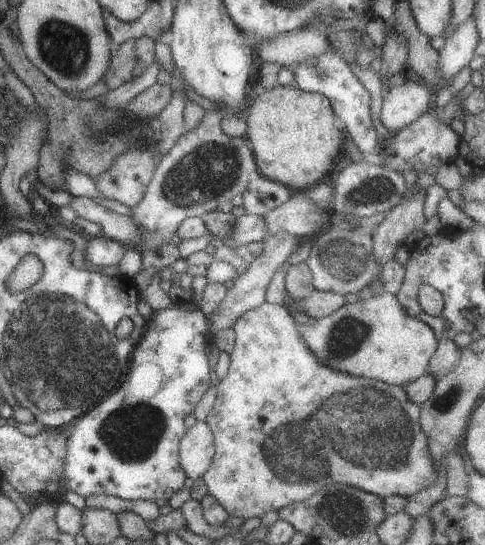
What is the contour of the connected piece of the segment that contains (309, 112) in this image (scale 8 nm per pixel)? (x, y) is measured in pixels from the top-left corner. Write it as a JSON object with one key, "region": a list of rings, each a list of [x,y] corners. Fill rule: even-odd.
{"region":[[[279,85],[264,91],[246,108],[246,137],[253,144],[257,173],[280,182],[294,191],[329,177],[343,154],[345,139],[335,127],[335,113],[326,96],[291,85]]]}

